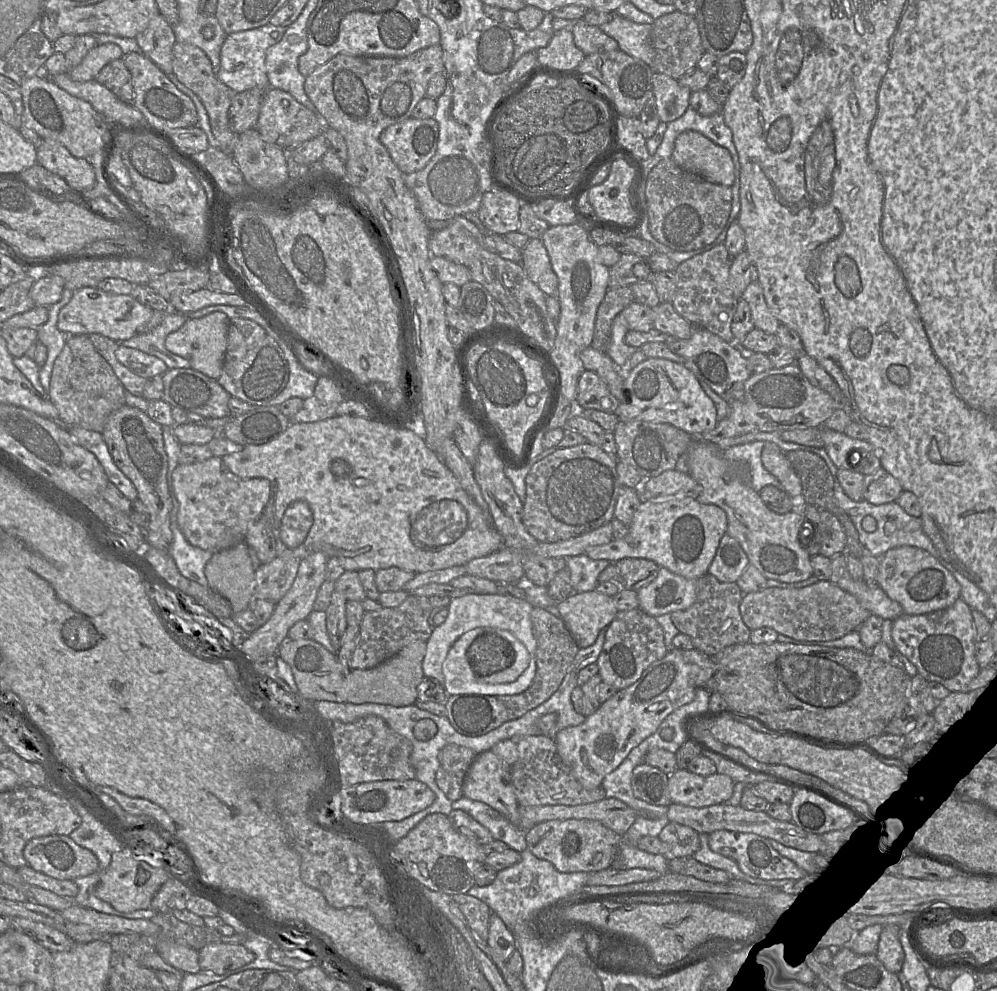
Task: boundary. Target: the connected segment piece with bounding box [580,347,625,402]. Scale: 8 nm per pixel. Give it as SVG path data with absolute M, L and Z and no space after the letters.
M588 347L580 353L580 359L584 370L595 372L607 385L611 394L619 402L625 402L624 378L618 373L619 366L606 353Z

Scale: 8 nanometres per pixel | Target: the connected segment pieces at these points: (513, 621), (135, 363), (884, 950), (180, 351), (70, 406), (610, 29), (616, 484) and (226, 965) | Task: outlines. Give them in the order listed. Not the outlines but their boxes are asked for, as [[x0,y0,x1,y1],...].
[[422,593,536,695],[115,345,168,379],[876,924,905,974],[166,312,229,380],[49,334,126,433],[600,13,653,66],[522,442,624,542],[198,943,255,975]]

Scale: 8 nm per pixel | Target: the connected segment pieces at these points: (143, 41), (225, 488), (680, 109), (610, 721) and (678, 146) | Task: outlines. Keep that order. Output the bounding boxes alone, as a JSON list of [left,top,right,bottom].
[[136,13,176,75],[172,456,270,553],[652,72,691,123],[555,648,696,790],[671,130,734,187]]

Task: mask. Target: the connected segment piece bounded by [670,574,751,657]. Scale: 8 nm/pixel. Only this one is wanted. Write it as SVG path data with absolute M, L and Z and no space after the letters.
M705 574L697 580L695 602L685 610L672 612L672 623L680 633L691 638L694 649L712 657L728 646L749 641L751 630L744 624L739 610L742 597L735 582L720 582Z

